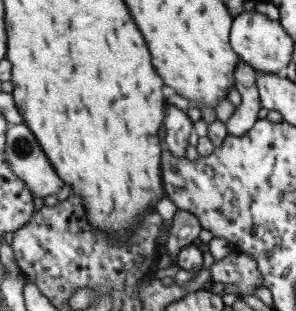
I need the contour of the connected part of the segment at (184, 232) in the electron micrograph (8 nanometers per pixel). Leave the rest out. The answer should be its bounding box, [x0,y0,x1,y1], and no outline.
[165,209,201,263]

